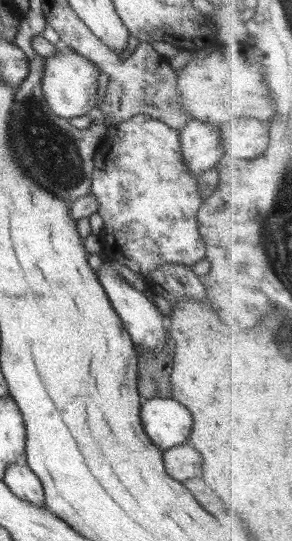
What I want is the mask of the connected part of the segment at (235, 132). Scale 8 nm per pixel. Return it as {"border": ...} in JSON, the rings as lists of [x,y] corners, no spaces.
{"border":[[[242,118],[238,123],[230,120],[219,128],[224,156],[256,159],[271,147],[270,124],[258,118]]]}

